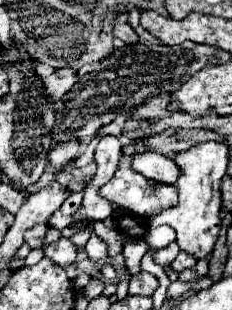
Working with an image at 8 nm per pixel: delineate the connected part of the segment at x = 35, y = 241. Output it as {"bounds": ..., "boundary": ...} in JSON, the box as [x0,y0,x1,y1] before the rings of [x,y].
{"bounds":[25,225,47,249],"boundary":[[[35,225],[33,229],[25,231],[25,243],[33,249],[43,249],[45,247],[45,233],[47,233],[47,225]]]}

